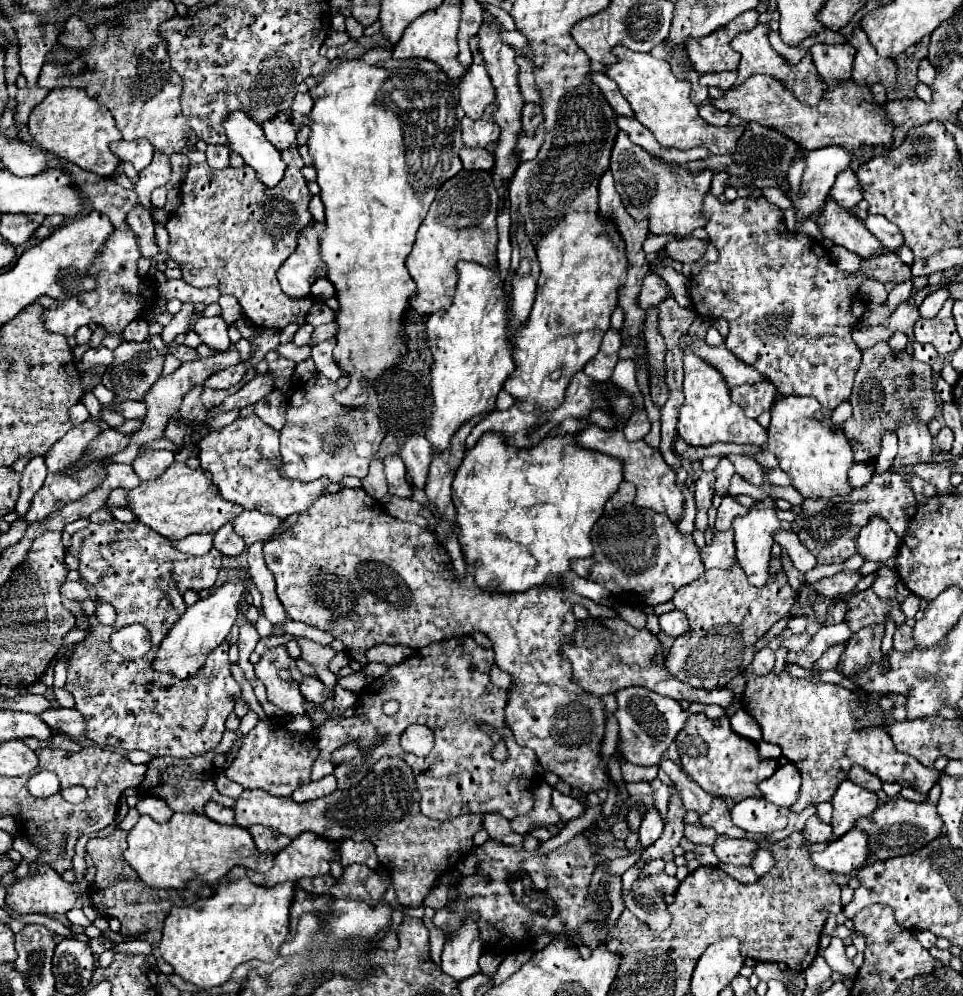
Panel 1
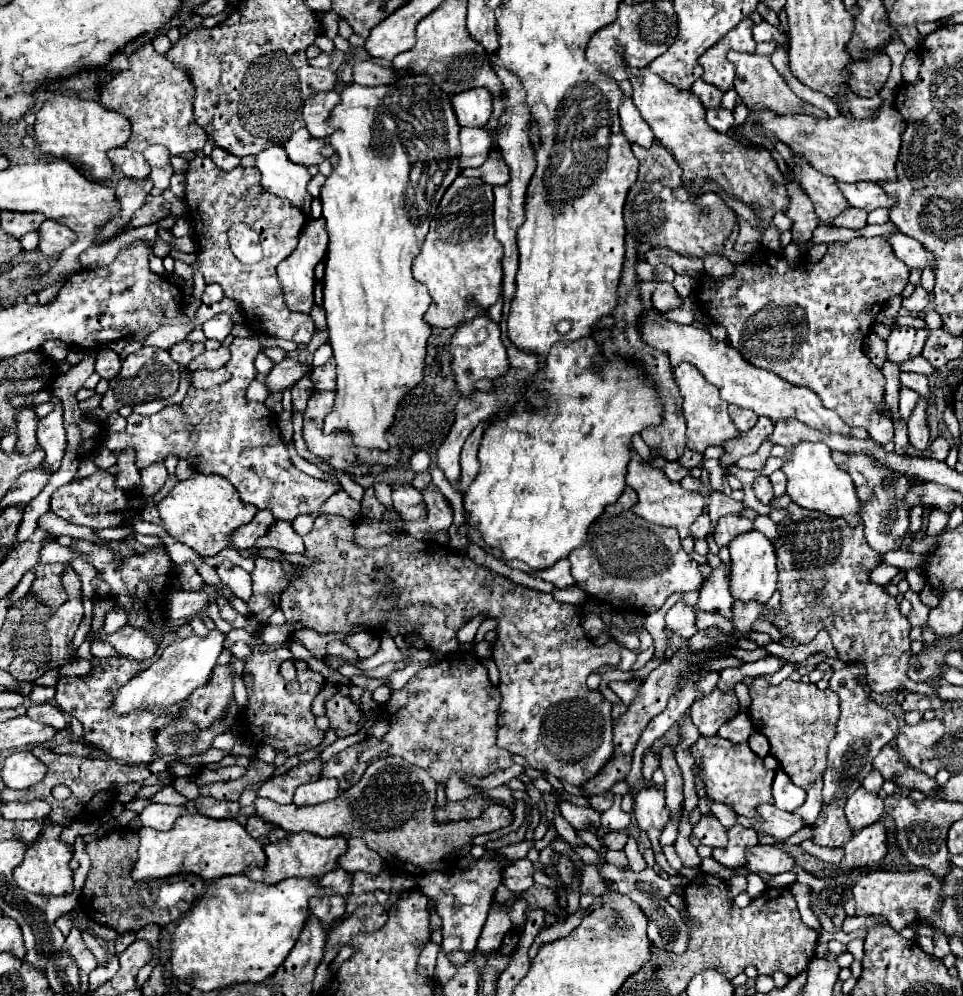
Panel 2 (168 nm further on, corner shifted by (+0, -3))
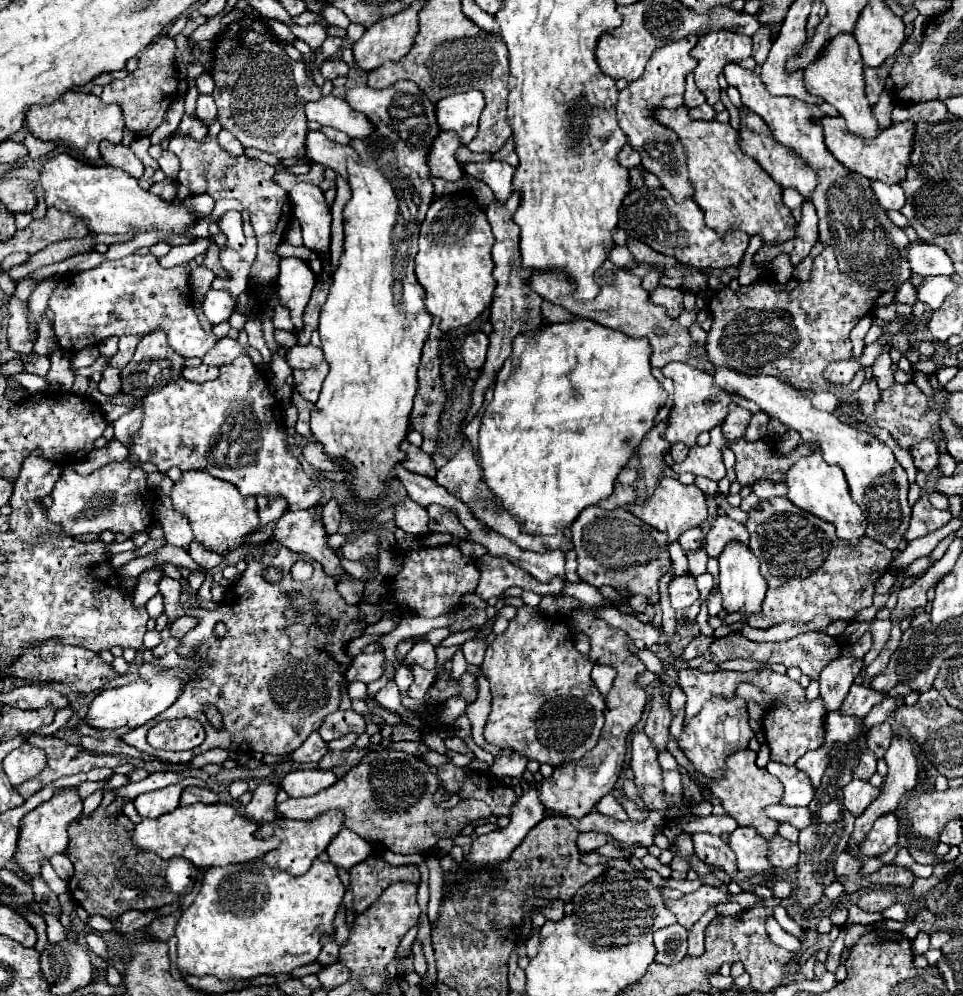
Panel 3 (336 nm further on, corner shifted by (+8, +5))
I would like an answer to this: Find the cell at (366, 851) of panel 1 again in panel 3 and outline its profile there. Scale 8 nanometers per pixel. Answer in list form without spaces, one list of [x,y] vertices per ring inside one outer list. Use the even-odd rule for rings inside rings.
[[[342,828],[338,832],[338,836],[332,840],[332,844],[326,848],[326,852],[328,852],[332,864],[350,870],[352,866],[356,866],[372,856],[372,846],[364,838],[356,836],[356,832]]]

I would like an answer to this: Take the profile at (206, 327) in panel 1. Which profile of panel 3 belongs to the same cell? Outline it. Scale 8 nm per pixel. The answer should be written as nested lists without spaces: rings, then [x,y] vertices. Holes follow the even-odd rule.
[[[208,290],[208,294],[204,296],[202,302],[202,310],[204,316],[212,322],[212,324],[220,324],[226,322],[230,318],[230,314],[234,312],[234,300],[230,298],[228,292],[224,290]]]

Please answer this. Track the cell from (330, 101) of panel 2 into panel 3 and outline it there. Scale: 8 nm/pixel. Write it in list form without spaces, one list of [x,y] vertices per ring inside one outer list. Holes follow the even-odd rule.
[[[330,94],[330,96],[322,96],[320,100],[308,102],[304,108],[308,120],[316,120],[322,126],[342,130],[352,138],[364,138],[368,136],[368,132],[372,132],[368,118],[362,112],[352,110],[344,98]]]

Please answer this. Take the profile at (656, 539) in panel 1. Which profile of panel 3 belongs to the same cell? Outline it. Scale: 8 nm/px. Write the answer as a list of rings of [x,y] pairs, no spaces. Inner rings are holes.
[[[588,506],[572,524],[572,542],[578,554],[576,572],[580,580],[596,588],[612,586],[616,590],[626,590],[628,594],[642,594],[646,596],[648,604],[656,604],[658,582],[670,570],[666,532],[658,532],[656,528],[636,518],[626,508],[604,510],[600,506]],[[610,528],[612,528],[612,542],[610,542]],[[608,544],[612,548],[608,548]]]

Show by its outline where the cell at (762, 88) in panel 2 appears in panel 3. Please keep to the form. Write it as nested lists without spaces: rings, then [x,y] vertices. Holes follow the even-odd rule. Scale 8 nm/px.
[[[728,62],[724,66],[724,76],[730,86],[736,86],[742,104],[756,112],[772,130],[774,138],[784,146],[792,148],[798,156],[802,156],[808,166],[812,166],[818,174],[818,186],[812,196],[812,204],[816,206],[820,218],[820,240],[824,244],[832,244],[836,250],[838,264],[842,272],[858,278],[864,284],[876,284],[882,292],[896,290],[904,280],[912,276],[908,268],[908,260],[904,256],[904,248],[908,246],[906,234],[894,226],[884,208],[872,200],[872,188],[868,188],[870,180],[848,172],[824,146],[822,128],[814,126],[812,120],[812,104],[794,100],[794,98],[778,98],[766,90],[766,84],[760,80],[760,74],[742,68],[736,62]]]

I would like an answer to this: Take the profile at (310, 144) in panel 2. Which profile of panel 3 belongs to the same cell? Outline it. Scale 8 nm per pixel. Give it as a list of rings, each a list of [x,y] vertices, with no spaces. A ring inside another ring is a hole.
[[[308,132],[304,142],[304,154],[312,162],[320,162],[338,174],[344,176],[344,160],[348,156],[356,158],[356,152],[352,152],[350,146],[340,146],[330,142],[322,132]]]

